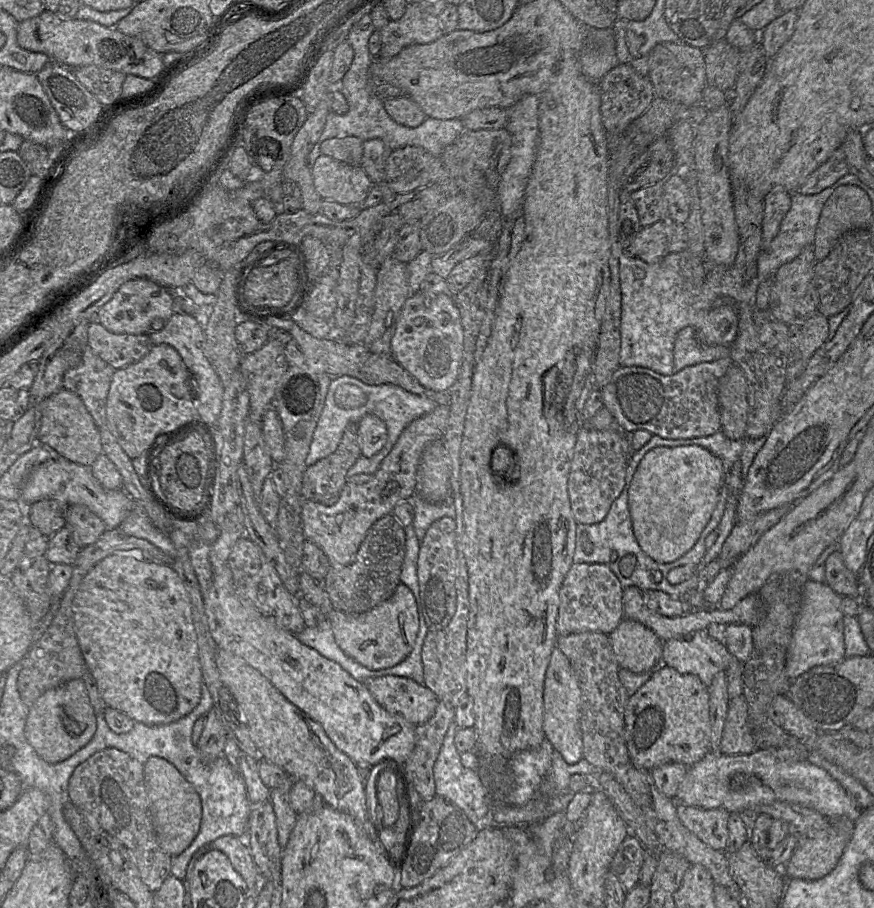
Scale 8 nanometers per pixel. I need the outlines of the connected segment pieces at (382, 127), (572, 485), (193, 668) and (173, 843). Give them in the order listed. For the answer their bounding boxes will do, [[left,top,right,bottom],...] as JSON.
[[308,14,464,167],[567,429,632,524],[72,555,203,725],[144,756,201,857]]

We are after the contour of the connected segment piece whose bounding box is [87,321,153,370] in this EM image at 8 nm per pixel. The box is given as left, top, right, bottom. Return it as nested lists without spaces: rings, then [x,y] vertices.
[[[93,321],[88,327],[87,344],[115,370],[138,362],[153,347],[148,334],[116,334],[97,321]]]

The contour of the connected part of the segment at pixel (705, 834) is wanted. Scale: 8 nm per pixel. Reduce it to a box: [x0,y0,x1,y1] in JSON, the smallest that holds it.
[677,803,729,852]

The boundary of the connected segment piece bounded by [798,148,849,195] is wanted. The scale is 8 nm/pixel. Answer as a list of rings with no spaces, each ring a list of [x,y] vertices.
[[[838,148],[824,164],[808,177],[798,193],[804,195],[820,193],[847,173],[849,172],[845,154],[841,148]]]

